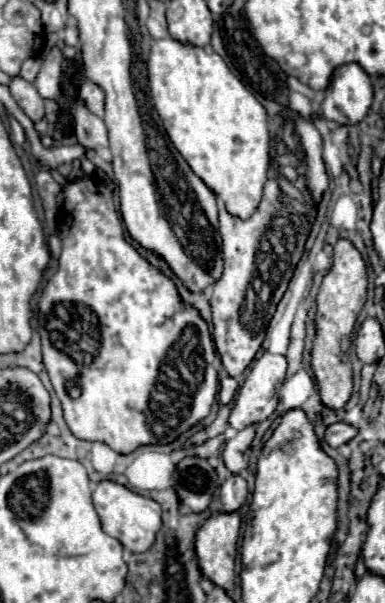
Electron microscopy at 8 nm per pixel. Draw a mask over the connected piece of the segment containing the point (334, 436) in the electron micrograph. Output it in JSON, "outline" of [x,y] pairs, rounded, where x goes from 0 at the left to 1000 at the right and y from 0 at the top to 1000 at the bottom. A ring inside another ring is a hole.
{"outline":[[[873,700],[862,706],[847,710],[847,720],[842,720],[842,730],[857,743],[878,743],[899,733],[909,733],[919,723],[925,723],[925,710],[909,706],[909,703],[894,703],[894,700]]]}

